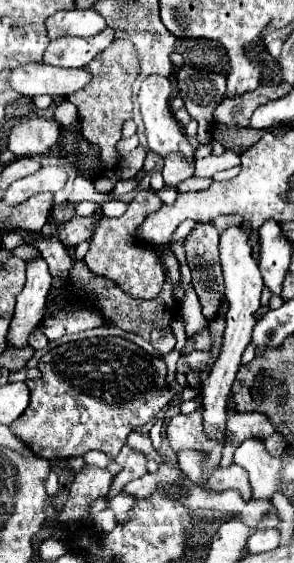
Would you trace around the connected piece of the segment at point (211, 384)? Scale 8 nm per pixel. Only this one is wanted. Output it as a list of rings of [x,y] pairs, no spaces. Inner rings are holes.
[[[228,227],[220,235],[220,265],[222,265],[222,277],[226,285],[226,301],[228,301],[228,313],[226,313],[226,331],[224,331],[224,345],[220,349],[220,355],[216,363],[212,365],[212,371],[208,379],[202,383],[202,407],[204,407],[204,433],[210,439],[224,439],[224,425],[226,425],[226,411],[228,411],[228,395],[230,387],[234,383],[234,377],[240,369],[240,357],[244,349],[250,343],[250,333],[256,323],[256,311],[260,307],[260,293],[264,287],[258,261],[252,257],[252,247],[248,245],[248,233],[244,227]]]

